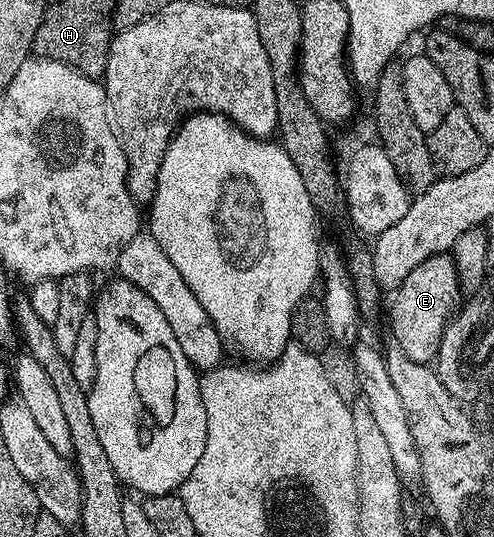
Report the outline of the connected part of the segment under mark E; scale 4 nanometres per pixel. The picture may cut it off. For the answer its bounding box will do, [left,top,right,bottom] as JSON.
[387,254,459,365]

